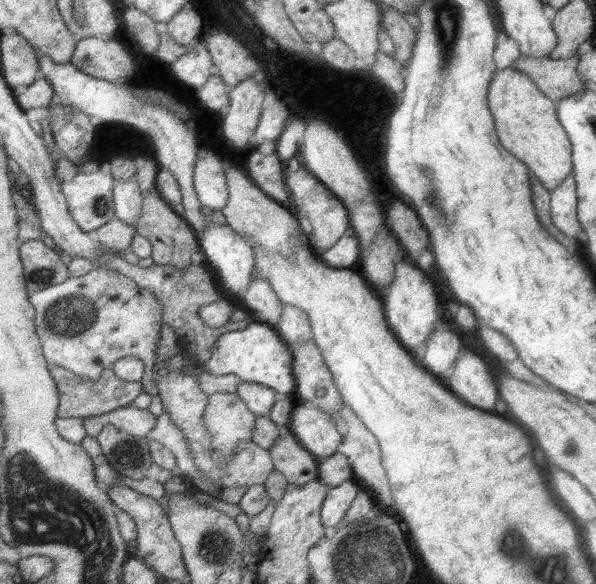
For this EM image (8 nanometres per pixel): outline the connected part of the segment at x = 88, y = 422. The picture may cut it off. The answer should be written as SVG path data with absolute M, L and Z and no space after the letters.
M133 406L127 408L117 408L113 412L101 414L101 416L91 416L91 418L83 418L83 426L85 426L85 434L91 438L97 438L99 432L103 430L103 426L113 424L117 430L143 438L147 436L153 428L155 428L157 418L149 414L149 410L139 410Z

